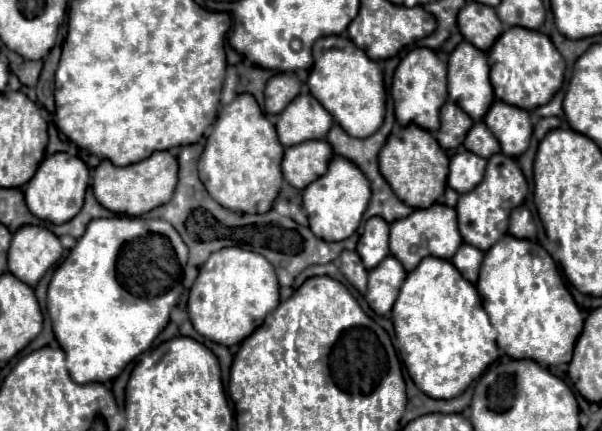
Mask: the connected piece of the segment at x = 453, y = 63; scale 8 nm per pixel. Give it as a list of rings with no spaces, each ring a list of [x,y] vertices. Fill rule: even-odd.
[[[460,42],[456,50],[448,58],[448,96],[458,104],[472,120],[482,120],[484,114],[488,112],[490,104],[494,102],[494,90],[490,88],[490,78],[488,78],[488,64],[486,64],[486,54],[478,52],[472,44]]]

